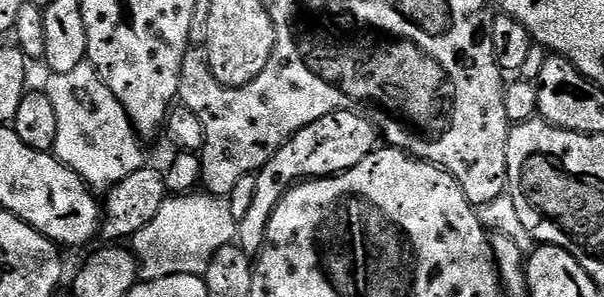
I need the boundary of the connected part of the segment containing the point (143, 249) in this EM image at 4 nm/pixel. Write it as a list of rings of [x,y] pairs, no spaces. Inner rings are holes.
[[[175,194],[161,206],[157,218],[149,222],[133,238],[133,251],[139,261],[139,275],[143,280],[156,280],[166,276],[202,276],[213,254],[237,236],[237,213],[231,209],[231,201],[210,194]]]

